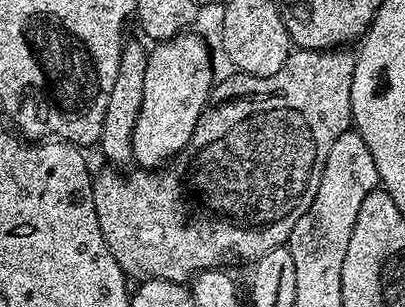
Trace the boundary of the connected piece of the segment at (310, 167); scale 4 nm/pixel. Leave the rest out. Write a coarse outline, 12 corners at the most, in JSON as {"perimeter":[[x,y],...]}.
{"perimeter":[[356,52],[213,87],[167,166],[92,181],[125,277],[285,247]]}

